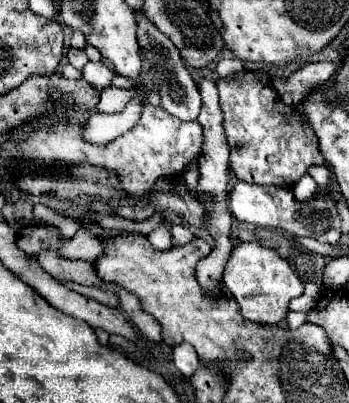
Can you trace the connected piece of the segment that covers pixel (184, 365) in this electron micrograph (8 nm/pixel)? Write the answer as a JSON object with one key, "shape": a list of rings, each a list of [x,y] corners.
{"shape":[[[178,344],[174,348],[174,364],[182,372],[184,378],[190,378],[200,366],[200,360],[198,360],[196,350],[190,344]]]}

